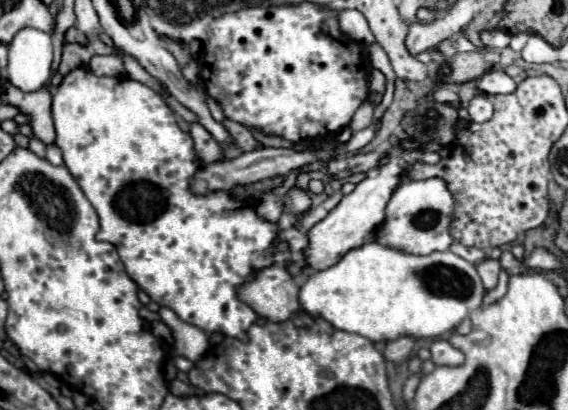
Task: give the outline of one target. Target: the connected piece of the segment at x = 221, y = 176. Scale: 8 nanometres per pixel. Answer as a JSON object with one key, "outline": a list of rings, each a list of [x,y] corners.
{"outline":[[[257,148],[257,150],[251,150],[251,152],[237,156],[233,160],[217,160],[215,164],[203,164],[191,180],[191,192],[195,192],[195,194],[229,192],[241,184],[253,184],[253,182],[259,182],[265,178],[287,176],[293,168],[311,164],[315,160],[327,160],[335,154],[337,152],[295,152],[295,150],[287,150],[287,148]]]}

